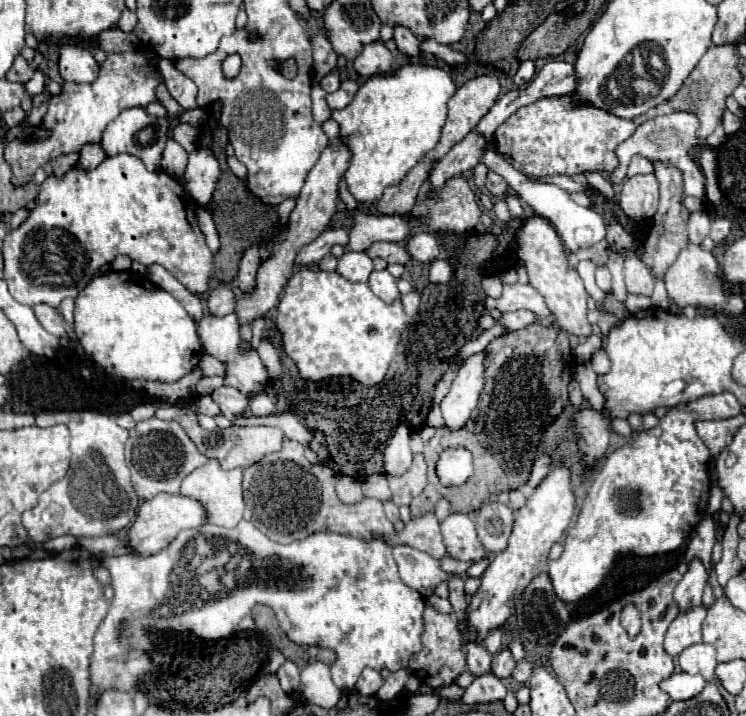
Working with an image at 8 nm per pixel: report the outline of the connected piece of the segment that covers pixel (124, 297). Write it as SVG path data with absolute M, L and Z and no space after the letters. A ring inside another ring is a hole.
M112 271L108 275L92 279L84 291L76 297L74 309L74 331L84 347L84 351L110 373L112 377L122 379L146 379L146 381L164 381L172 383L188 375L202 359L202 343L196 333L196 321L186 313L176 297L168 291L156 287L144 275L134 271Z

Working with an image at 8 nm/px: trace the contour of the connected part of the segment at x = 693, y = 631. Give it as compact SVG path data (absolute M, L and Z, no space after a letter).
M696 605L690 607L686 611L682 611L668 627L668 635L664 639L664 649L668 651L668 655L680 655L686 647L696 645L702 641L700 635L700 625L706 617L706 607L704 605Z

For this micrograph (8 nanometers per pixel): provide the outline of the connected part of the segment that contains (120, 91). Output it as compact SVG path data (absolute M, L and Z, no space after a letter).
M136 49L130 53L108 53L106 61L100 65L98 79L94 83L62 83L62 93L52 95L48 111L42 119L42 129L50 131L50 137L44 141L38 141L34 137L18 137L10 141L4 149L4 159L12 165L14 177L12 183L26 185L30 177L36 173L38 167L42 167L46 161L62 155L80 151L86 143L98 143L102 139L102 133L106 125L124 109L124 107L146 107L148 103L158 101L156 89L162 83L160 69L156 63L146 55L146 51Z

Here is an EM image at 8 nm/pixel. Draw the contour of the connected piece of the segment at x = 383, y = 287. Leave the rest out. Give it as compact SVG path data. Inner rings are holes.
M372 271L368 285L370 285L372 293L378 295L384 303L394 303L396 299L400 299L396 279L388 271Z

